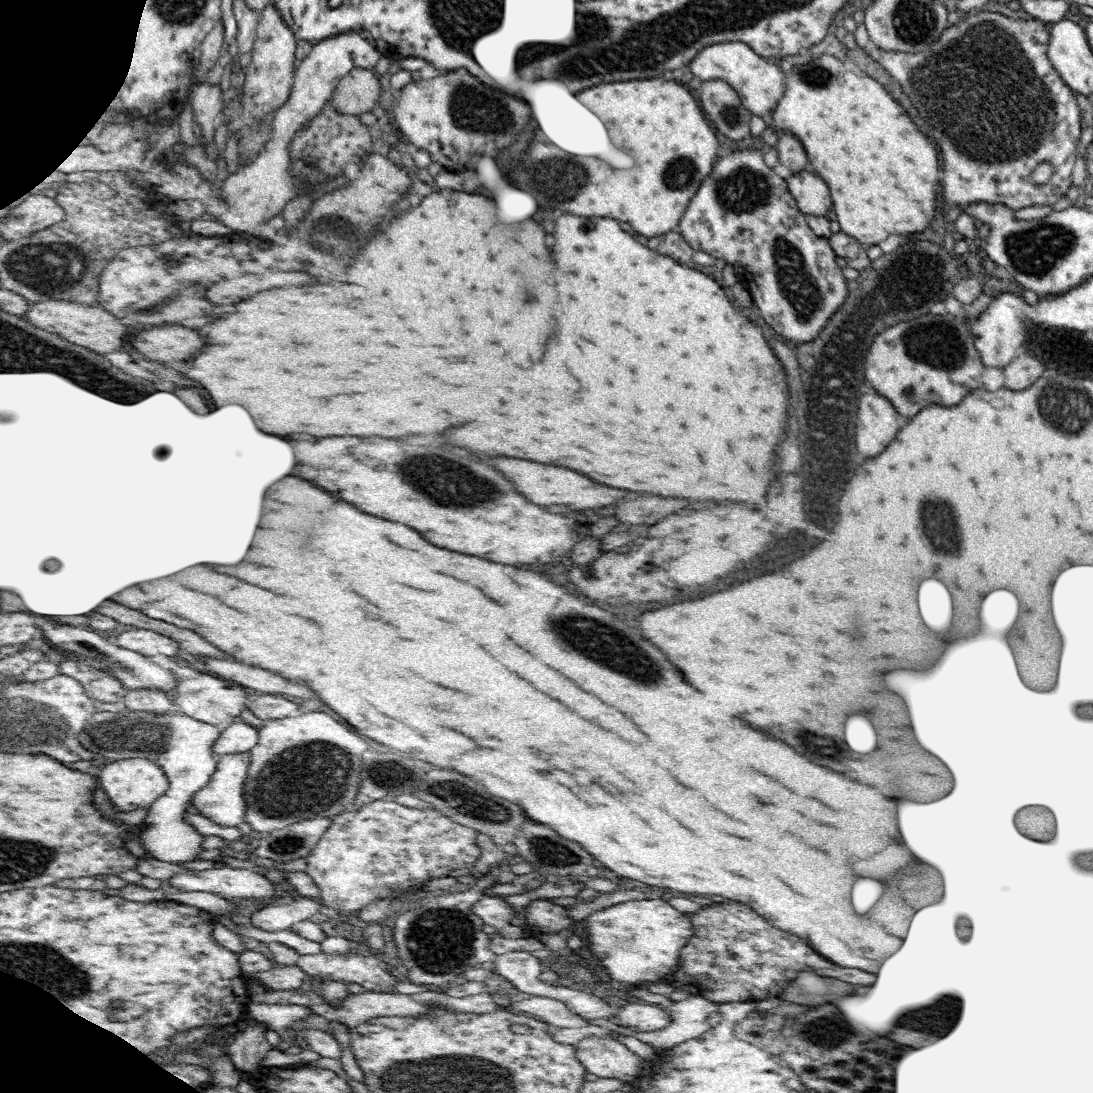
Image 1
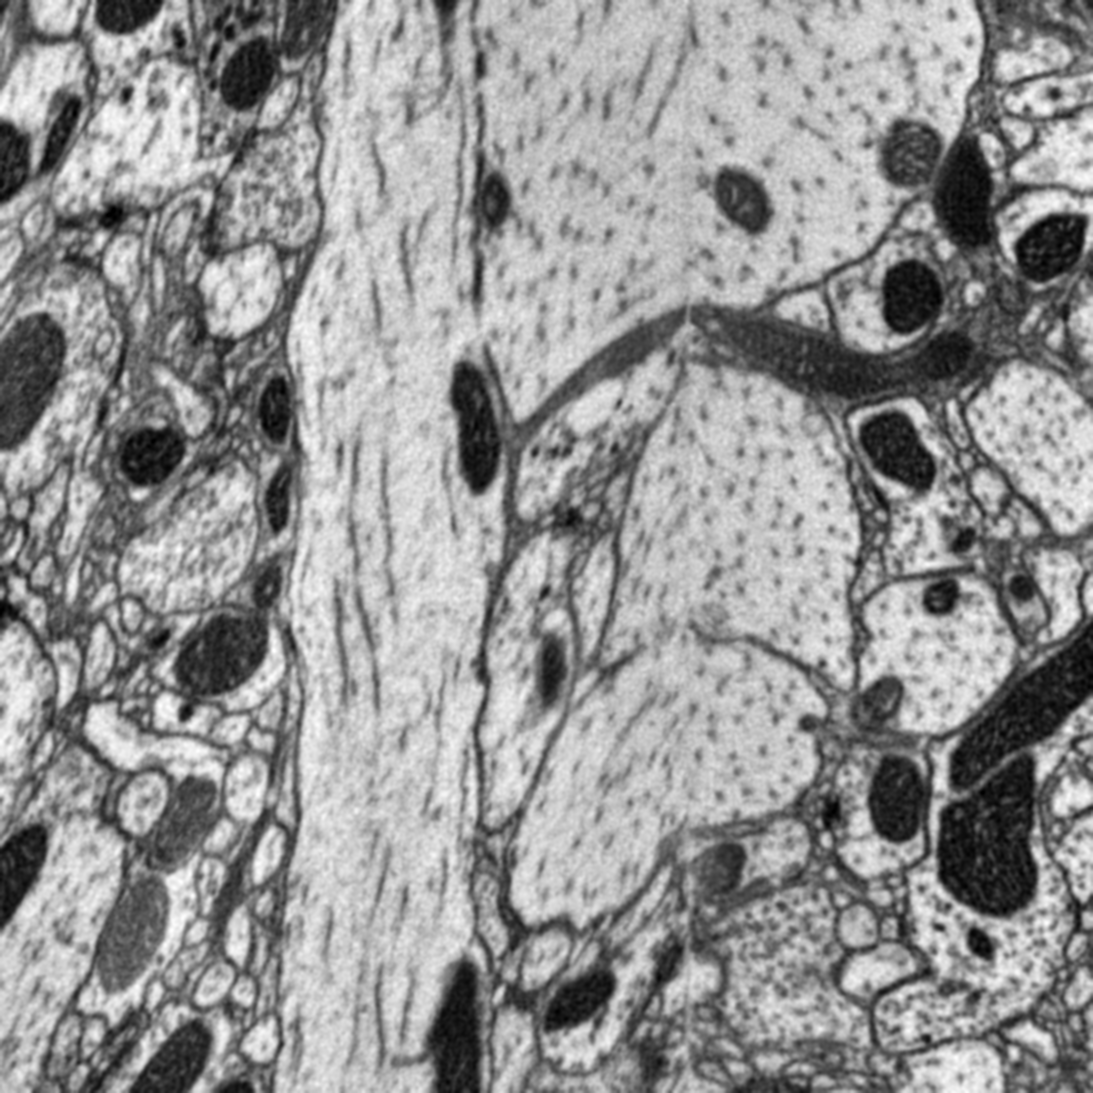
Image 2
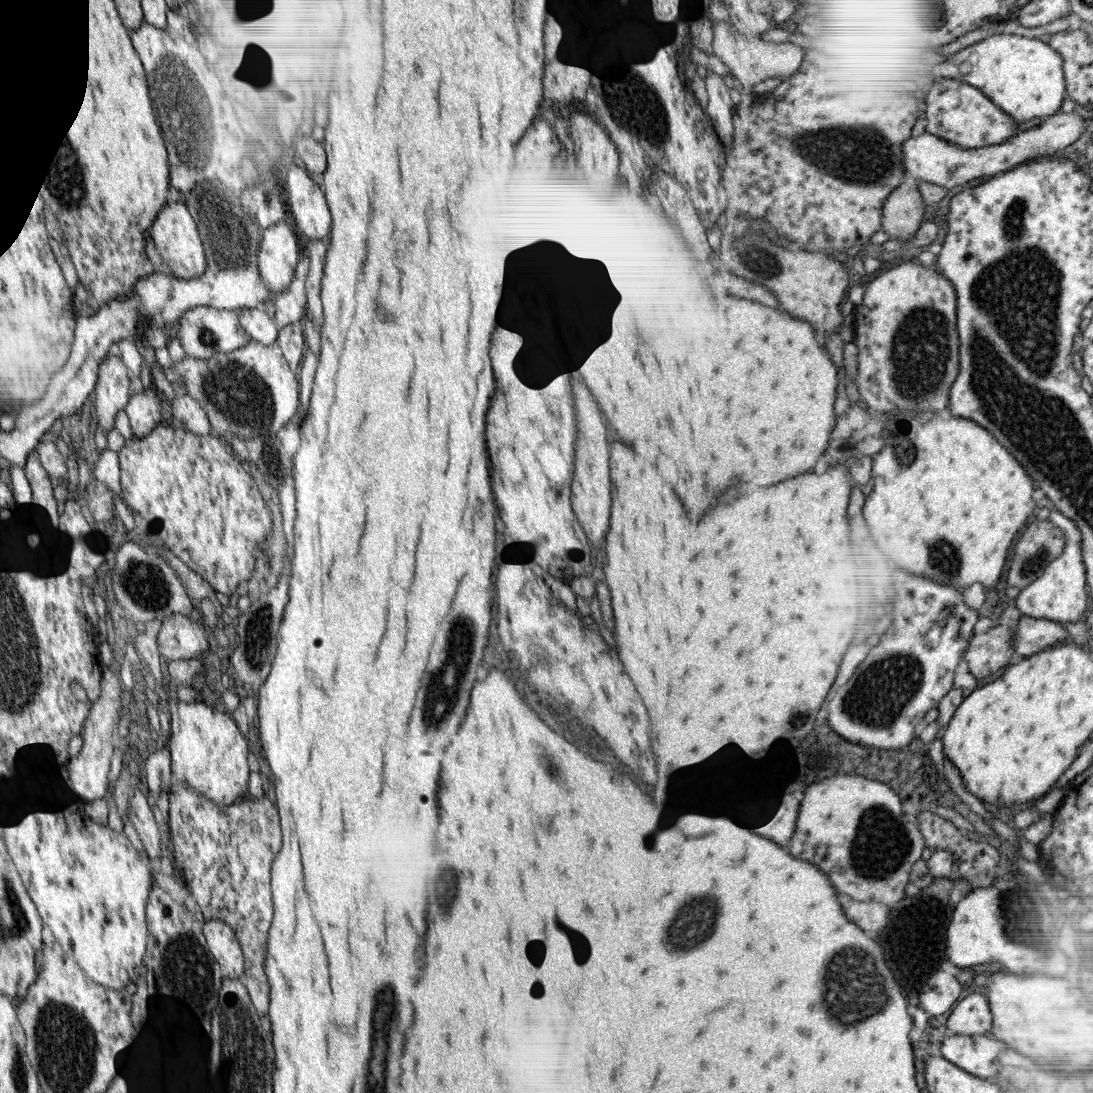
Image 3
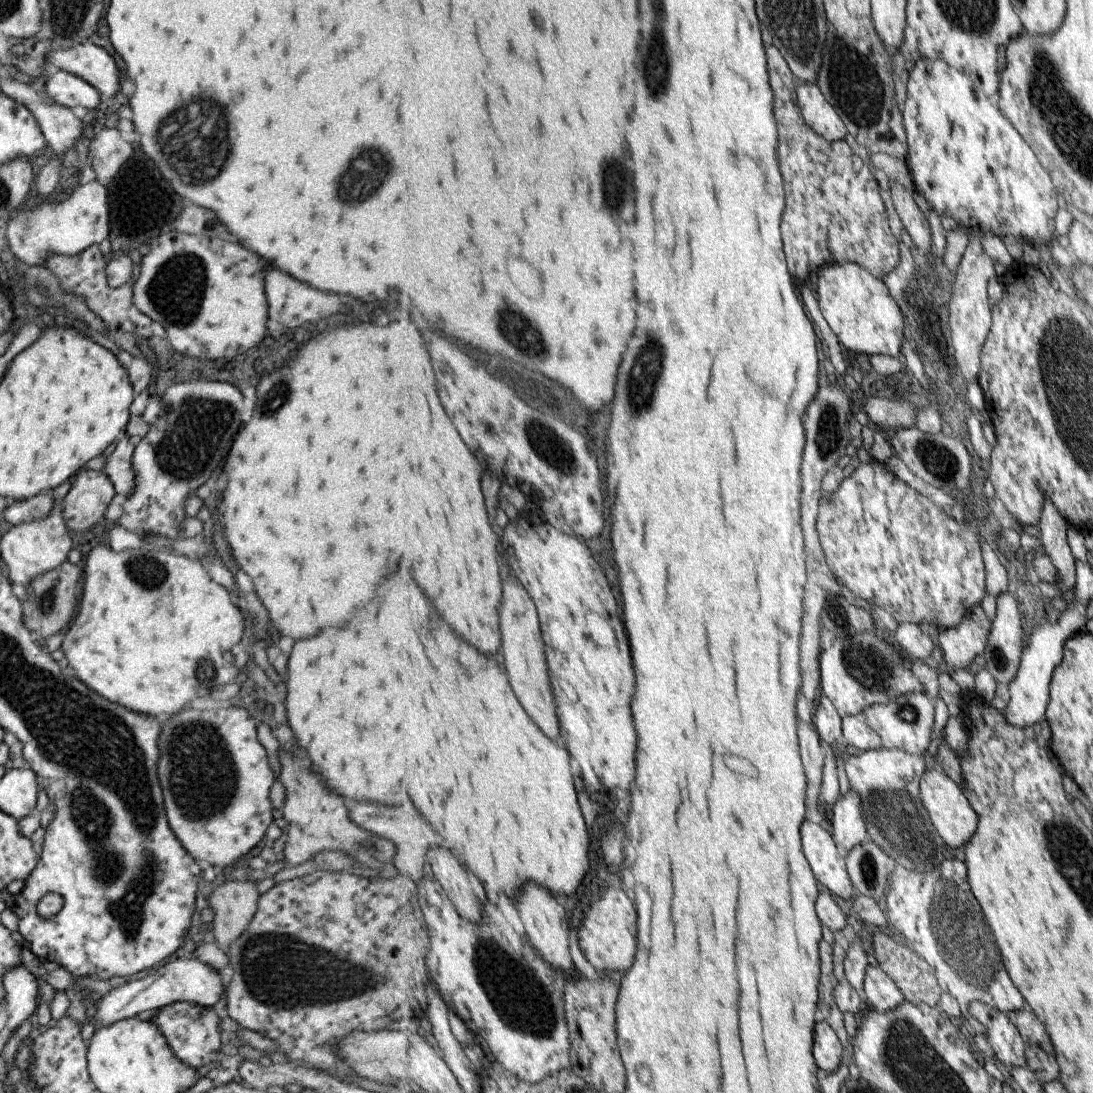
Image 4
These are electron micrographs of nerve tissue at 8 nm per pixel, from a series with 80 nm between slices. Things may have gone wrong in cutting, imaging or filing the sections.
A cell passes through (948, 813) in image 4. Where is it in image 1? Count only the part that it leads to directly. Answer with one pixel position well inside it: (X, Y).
(128, 786)

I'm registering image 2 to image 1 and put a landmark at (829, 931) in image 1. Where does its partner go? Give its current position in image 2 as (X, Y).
(342, 115)

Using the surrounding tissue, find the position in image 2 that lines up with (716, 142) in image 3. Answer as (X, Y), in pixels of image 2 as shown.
(665, 969)

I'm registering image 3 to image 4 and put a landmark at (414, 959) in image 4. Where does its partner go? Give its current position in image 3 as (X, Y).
(728, 153)

